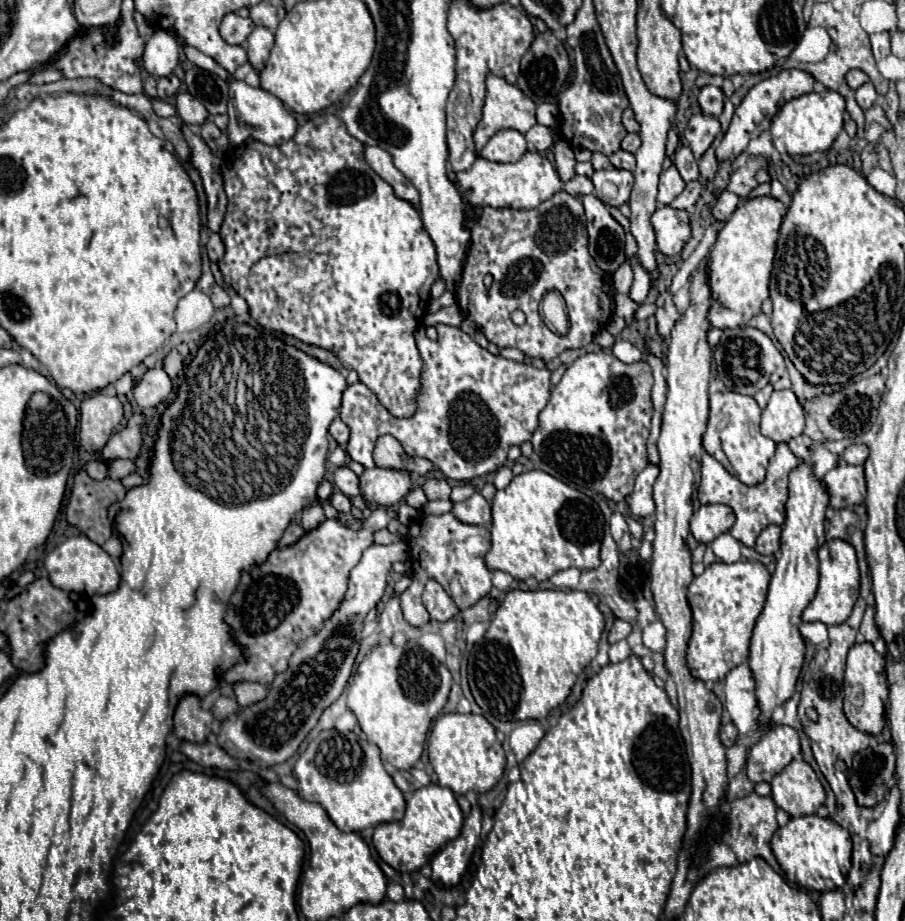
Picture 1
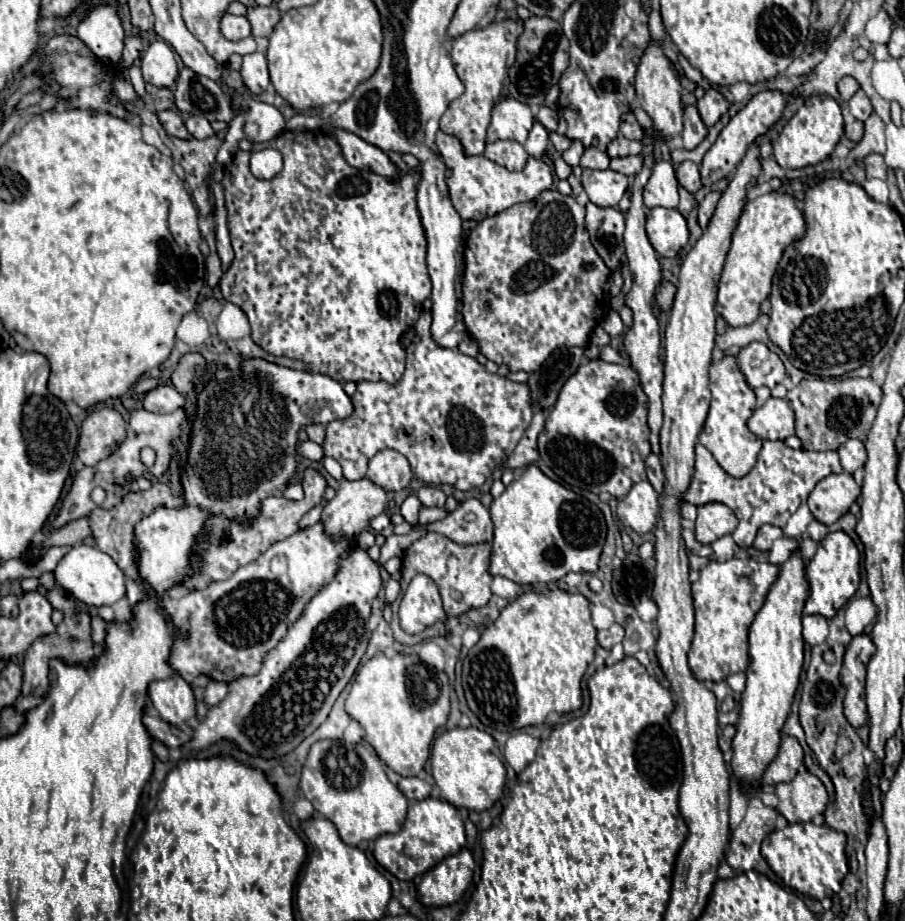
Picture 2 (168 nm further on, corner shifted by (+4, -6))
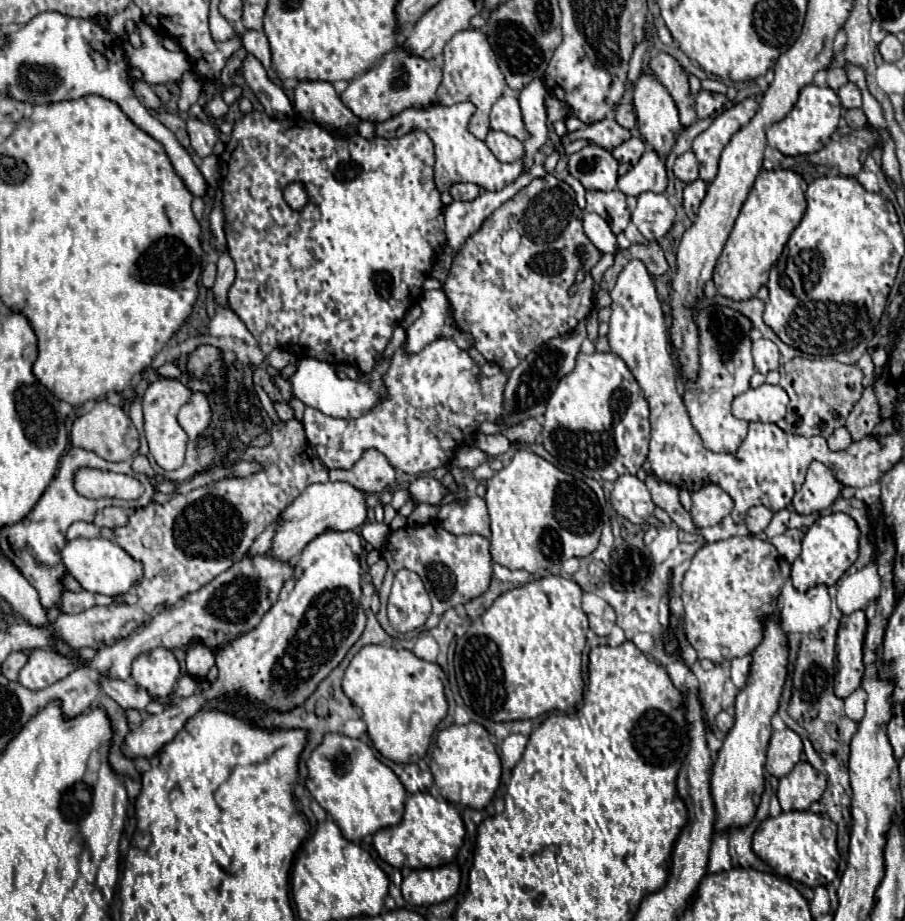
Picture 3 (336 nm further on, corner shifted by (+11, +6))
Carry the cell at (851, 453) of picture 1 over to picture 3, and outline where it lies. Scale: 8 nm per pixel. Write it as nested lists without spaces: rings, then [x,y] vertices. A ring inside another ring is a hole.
[[[837,428],[837,430],[827,438],[827,442],[829,442],[829,448],[831,448],[831,450],[845,450],[853,440],[851,440],[851,434],[847,432],[847,428]]]

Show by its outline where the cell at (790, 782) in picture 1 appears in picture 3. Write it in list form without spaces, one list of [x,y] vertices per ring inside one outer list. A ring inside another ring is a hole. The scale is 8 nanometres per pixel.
[[[799,762],[787,776],[779,778],[777,798],[783,812],[807,810],[823,796],[825,786],[827,782],[823,774],[819,774],[809,762]]]

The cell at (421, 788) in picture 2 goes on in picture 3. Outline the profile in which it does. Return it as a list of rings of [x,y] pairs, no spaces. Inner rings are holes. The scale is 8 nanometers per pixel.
[[[407,764],[399,776],[408,793],[427,792],[433,784],[432,774],[422,771],[417,764]]]

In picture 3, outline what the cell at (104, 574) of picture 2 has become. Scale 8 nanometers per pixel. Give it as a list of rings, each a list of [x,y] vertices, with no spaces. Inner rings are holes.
[[[75,538],[65,544],[61,550],[61,560],[67,568],[67,572],[87,590],[87,592],[97,592],[105,596],[113,594],[123,594],[127,592],[137,580],[141,580],[141,564],[125,550],[121,550],[115,542],[105,540],[105,538]]]

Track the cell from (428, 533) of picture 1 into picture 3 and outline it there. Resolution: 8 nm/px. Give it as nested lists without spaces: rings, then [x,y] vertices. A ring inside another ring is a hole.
[[[423,524],[423,526],[405,526],[397,532],[393,532],[387,542],[381,548],[381,556],[387,562],[387,572],[383,586],[381,586],[381,610],[377,614],[379,624],[387,634],[393,638],[400,638],[402,634],[393,630],[387,619],[387,596],[390,595],[395,572],[401,568],[413,570],[421,576],[425,588],[429,590],[431,602],[433,602],[433,612],[429,620],[425,622],[425,628],[435,628],[449,608],[455,608],[459,604],[465,604],[477,596],[481,596],[491,582],[491,554],[489,554],[489,540],[479,536],[479,534],[463,534],[455,536],[449,534],[441,528],[441,524]],[[431,566],[441,566],[441,568],[431,568]]]

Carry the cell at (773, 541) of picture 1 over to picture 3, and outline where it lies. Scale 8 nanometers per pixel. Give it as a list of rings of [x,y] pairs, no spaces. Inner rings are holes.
[[[755,506],[755,508],[751,508],[747,512],[745,526],[747,526],[747,530],[751,534],[759,534],[759,532],[763,532],[769,526],[771,518],[773,518],[773,512],[771,510],[767,510],[765,506]]]

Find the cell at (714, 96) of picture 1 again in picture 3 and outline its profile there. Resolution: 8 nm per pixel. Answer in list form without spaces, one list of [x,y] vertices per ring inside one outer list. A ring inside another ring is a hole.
[[[701,90],[695,98],[695,110],[697,110],[697,118],[707,118],[711,114],[720,113],[726,102],[728,101],[725,94],[707,92]]]

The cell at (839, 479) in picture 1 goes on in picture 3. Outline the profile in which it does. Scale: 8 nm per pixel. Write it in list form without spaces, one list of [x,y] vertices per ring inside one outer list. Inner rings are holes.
[[[811,462],[809,470],[807,470],[807,478],[805,478],[805,484],[803,488],[793,496],[793,506],[799,514],[813,514],[813,512],[821,512],[825,508],[829,508],[841,494],[843,490],[843,484],[835,478],[833,470],[827,468],[825,464],[821,462]]]

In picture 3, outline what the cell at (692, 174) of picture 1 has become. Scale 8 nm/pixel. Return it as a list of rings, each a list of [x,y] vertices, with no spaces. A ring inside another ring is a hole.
[[[685,152],[685,154],[677,156],[675,166],[673,166],[673,172],[675,172],[675,176],[677,176],[681,182],[689,184],[689,182],[693,182],[693,180],[699,178],[697,168],[699,168],[699,164],[697,164],[695,154],[693,154],[693,152]]]

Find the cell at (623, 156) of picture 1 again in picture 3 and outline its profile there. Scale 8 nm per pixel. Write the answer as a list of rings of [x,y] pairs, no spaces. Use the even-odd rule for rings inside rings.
[[[631,138],[611,150],[611,154],[617,162],[627,162],[627,164],[637,164],[639,158],[643,156],[643,152],[645,152],[645,142],[641,138]]]

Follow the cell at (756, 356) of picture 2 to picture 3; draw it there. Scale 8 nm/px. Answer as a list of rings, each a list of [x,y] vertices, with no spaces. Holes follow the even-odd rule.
[[[759,338],[753,342],[753,362],[755,362],[755,370],[761,374],[767,374],[771,370],[779,368],[779,348],[765,338]]]

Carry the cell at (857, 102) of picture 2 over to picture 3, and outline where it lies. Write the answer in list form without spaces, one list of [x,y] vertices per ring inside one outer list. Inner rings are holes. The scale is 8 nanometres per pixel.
[[[847,82],[837,90],[843,108],[861,108],[861,92],[853,82]]]

